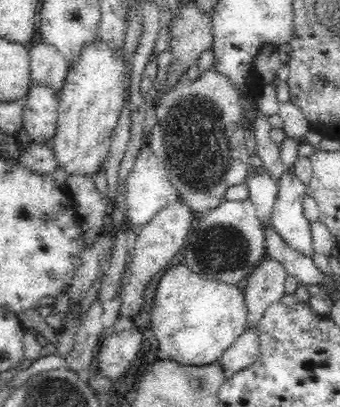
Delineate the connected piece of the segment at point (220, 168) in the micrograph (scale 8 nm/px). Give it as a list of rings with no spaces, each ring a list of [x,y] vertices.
[[[211,66],[201,69],[199,77],[188,83],[178,82],[155,107],[156,124],[151,132],[149,147],[166,165],[173,186],[181,200],[193,212],[217,207],[223,201],[224,191],[244,182],[248,172],[248,153],[244,146],[244,117],[242,96],[234,84]]]

